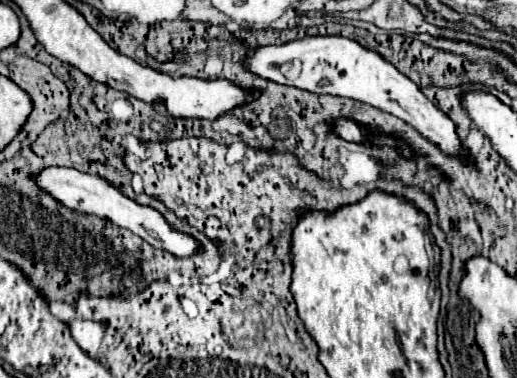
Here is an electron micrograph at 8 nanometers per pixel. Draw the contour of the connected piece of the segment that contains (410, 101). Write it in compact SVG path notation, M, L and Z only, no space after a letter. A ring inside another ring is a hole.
M317 35L317 37L295 39L295 41L289 41L279 47L275 47L275 45L259 47L253 53L249 53L249 59L245 59L245 65L255 75L261 75L275 83L293 85L293 87L307 89L313 93L349 97L349 99L373 105L381 111L387 111L387 113L407 121L411 127L415 127L425 139L429 139L433 145L437 145L445 155L459 157L465 163L471 163L469 149L459 141L455 123L435 103L431 103L409 77L399 73L381 55L377 55L371 49L361 47L353 39ZM323 79L327 81L327 85L319 85Z

